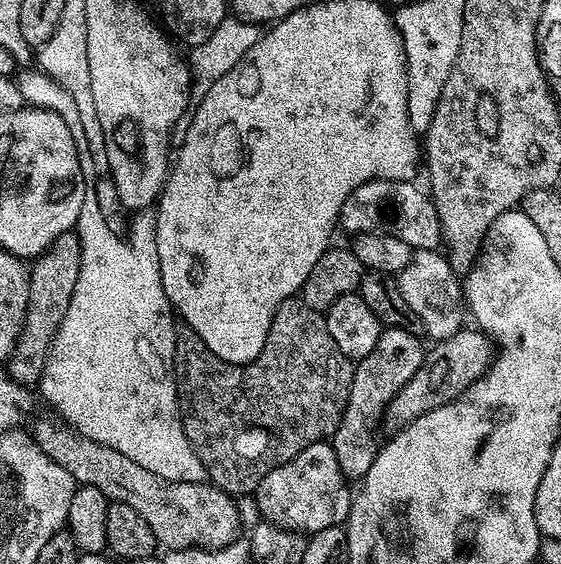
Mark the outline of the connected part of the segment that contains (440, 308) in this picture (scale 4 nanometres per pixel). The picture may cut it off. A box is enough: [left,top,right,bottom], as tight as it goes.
[397,250,464,341]

